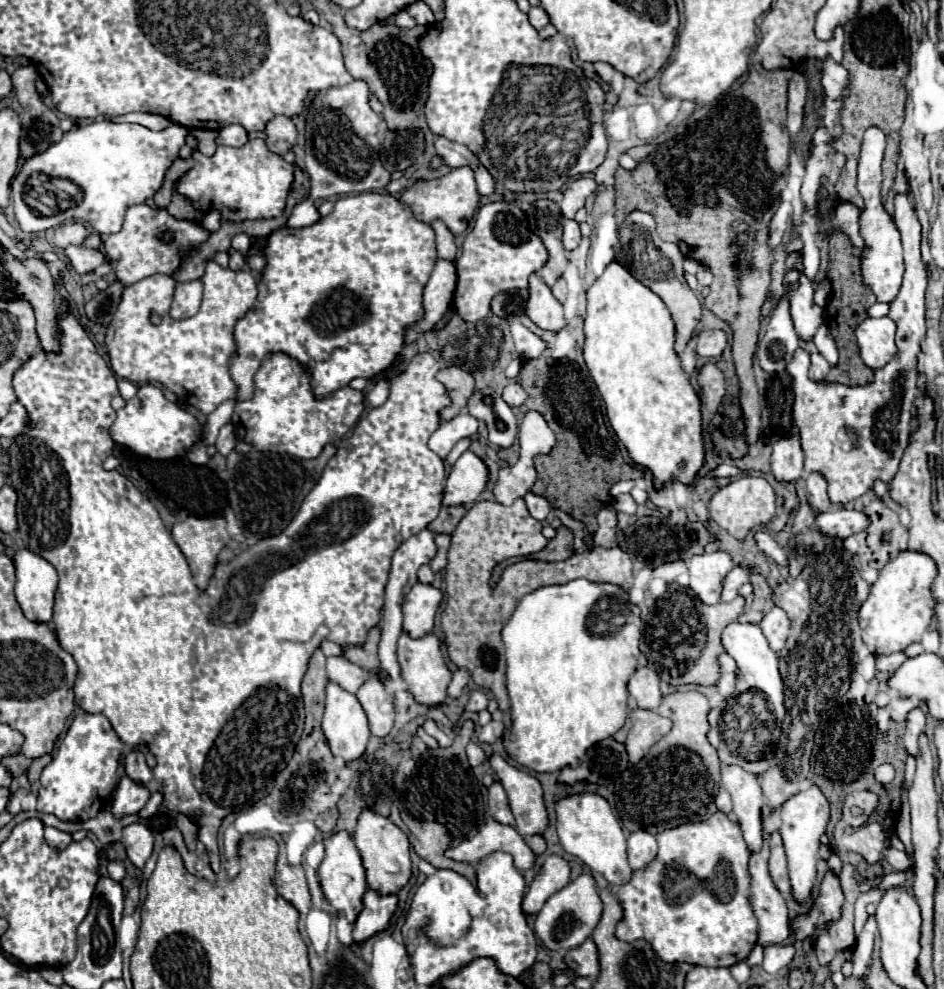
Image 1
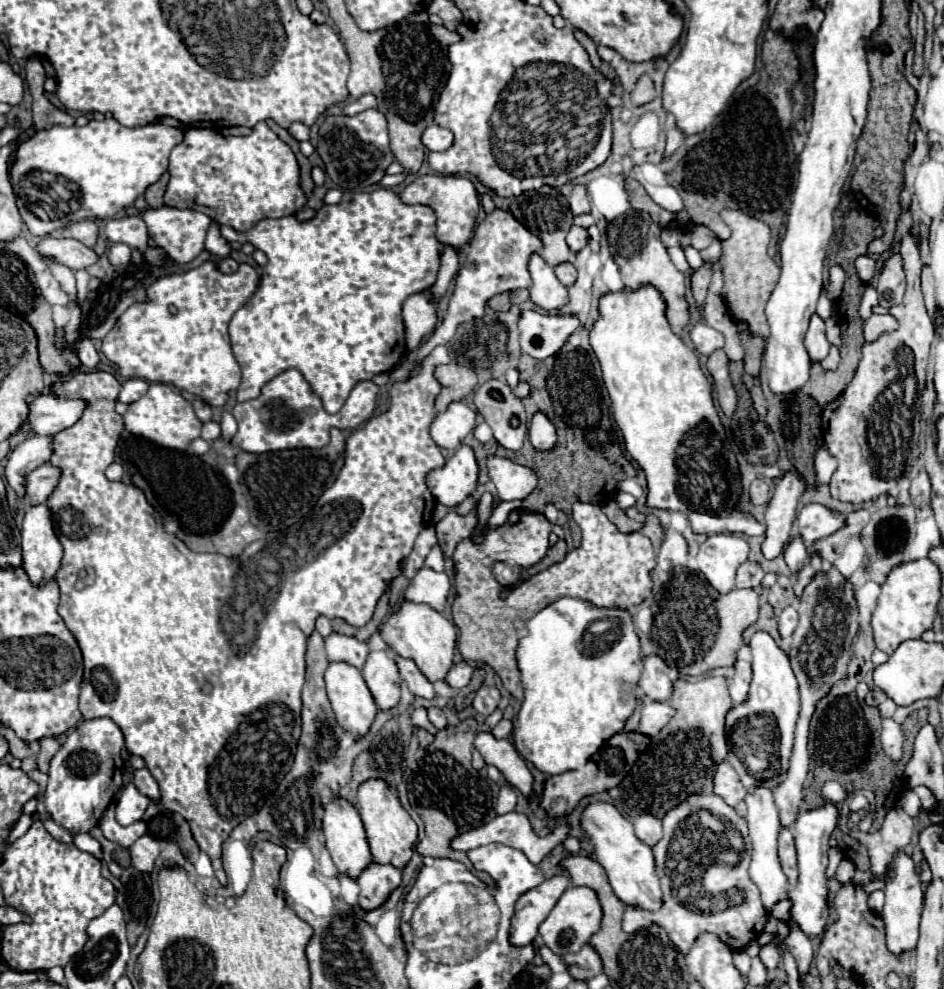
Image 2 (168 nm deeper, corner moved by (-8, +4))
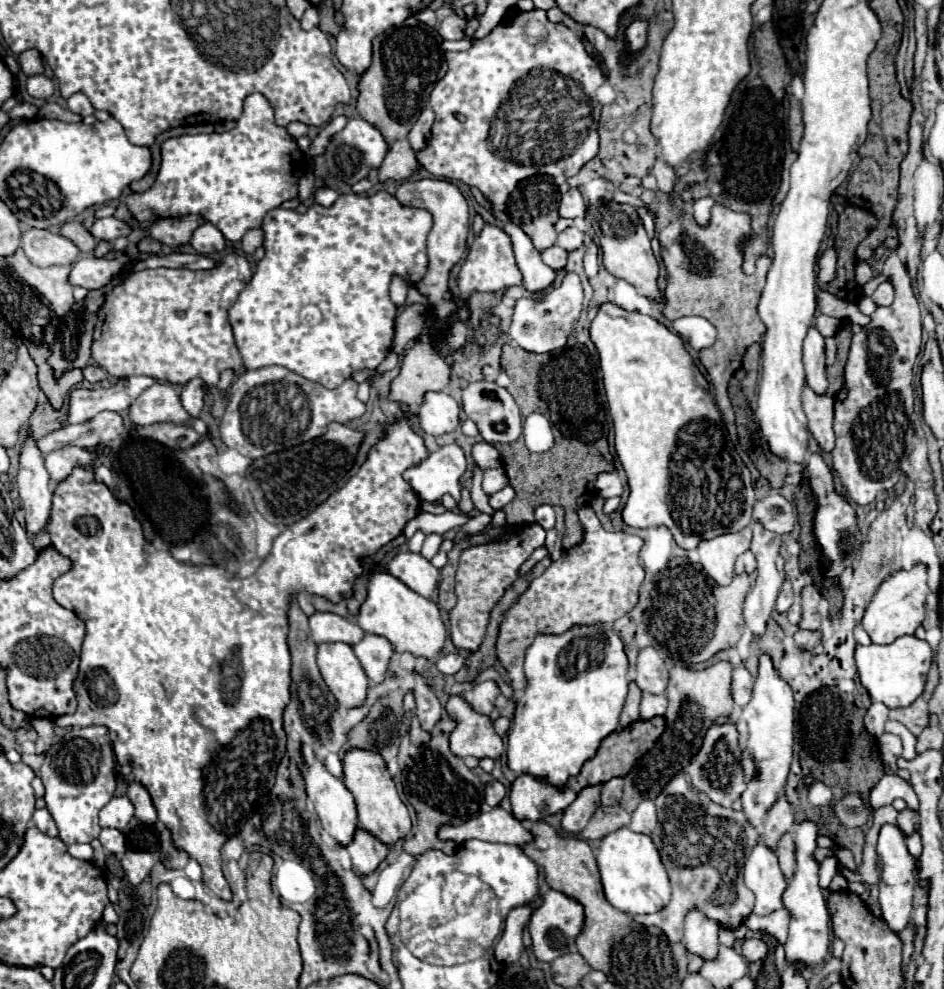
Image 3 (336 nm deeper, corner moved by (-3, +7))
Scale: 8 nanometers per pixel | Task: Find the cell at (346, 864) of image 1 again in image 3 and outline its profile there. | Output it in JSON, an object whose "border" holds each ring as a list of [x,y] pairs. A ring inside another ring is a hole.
{"border":[[[313,760],[313,762],[305,762],[301,764],[301,776],[305,780],[305,790],[309,800],[315,806],[315,812],[321,820],[321,826],[325,828],[325,832],[337,840],[339,844],[349,844],[349,840],[353,838],[353,828],[357,826],[357,810],[355,810],[355,802],[353,802],[353,794],[347,790],[347,786],[343,784],[343,780],[335,778],[333,774],[327,772],[327,768],[323,766],[321,760]]]}

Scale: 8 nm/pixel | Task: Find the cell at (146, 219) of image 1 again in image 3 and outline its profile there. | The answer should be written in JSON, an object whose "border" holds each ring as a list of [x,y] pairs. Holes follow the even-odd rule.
{"border":[[[113,216],[95,220],[93,226],[91,226],[91,234],[97,240],[107,240],[107,242],[113,242],[119,236],[127,236],[129,230],[131,230],[131,226],[127,222],[121,222],[117,218],[113,218]]]}

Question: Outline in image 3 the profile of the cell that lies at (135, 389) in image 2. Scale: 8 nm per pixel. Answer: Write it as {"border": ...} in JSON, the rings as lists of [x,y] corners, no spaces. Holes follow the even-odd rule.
{"border":[[[133,376],[123,378],[117,384],[109,388],[95,388],[95,390],[73,390],[71,402],[69,402],[69,420],[67,424],[79,424],[93,416],[97,416],[103,410],[111,412],[123,412],[127,410],[133,400],[153,386],[157,380],[151,376]]]}

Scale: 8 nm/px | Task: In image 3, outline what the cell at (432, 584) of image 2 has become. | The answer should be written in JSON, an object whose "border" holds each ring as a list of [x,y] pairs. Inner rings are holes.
{"border":[[[399,552],[393,560],[385,566],[389,574],[405,582],[417,594],[429,598],[439,582],[439,570],[425,560],[421,554],[415,552]]]}

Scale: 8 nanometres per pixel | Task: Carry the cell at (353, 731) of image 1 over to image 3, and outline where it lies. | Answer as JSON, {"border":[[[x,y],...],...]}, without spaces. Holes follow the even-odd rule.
{"border":[[[321,642],[317,648],[317,664],[329,690],[343,708],[361,706],[367,696],[369,678],[353,648],[345,642]]]}

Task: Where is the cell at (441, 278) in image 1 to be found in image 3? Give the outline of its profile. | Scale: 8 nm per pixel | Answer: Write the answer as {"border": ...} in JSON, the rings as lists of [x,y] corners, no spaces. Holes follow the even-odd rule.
{"border":[[[393,276],[391,280],[391,300],[401,306],[405,304],[405,298],[407,298],[407,288],[401,286],[401,276]]]}

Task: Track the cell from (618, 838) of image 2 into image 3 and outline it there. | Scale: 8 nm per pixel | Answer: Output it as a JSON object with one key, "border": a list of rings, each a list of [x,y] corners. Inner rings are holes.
{"border":[[[627,826],[613,834],[607,834],[599,846],[597,866],[605,888],[605,896],[615,908],[631,916],[637,916],[637,914],[659,912],[669,904],[671,898],[669,876],[651,836],[637,834]]]}

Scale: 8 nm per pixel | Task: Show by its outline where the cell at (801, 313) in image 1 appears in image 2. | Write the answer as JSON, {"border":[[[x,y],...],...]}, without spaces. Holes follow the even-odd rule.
{"border":[[[816,313],[810,317],[810,327],[808,327],[804,345],[806,345],[812,361],[822,361],[828,355],[830,343],[828,343],[828,339],[824,335],[824,321]]]}

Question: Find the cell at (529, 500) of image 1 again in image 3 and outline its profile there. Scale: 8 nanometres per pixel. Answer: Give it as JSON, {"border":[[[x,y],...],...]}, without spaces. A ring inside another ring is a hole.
{"border":[[[539,506],[535,510],[535,524],[539,524],[543,530],[555,528],[555,512],[551,506]]]}

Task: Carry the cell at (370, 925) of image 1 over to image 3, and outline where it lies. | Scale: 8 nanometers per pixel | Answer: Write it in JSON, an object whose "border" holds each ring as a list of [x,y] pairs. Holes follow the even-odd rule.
{"border":[[[357,826],[353,840],[347,844],[347,850],[351,854],[353,868],[357,868],[361,876],[371,874],[389,852],[389,848],[379,838],[375,838],[361,826]]]}

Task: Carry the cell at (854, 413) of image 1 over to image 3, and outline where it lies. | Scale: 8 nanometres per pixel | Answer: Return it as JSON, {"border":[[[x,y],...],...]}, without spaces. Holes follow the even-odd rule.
{"border":[[[893,252],[887,256],[879,276],[873,277],[862,287],[864,295],[872,295],[878,285],[889,282],[895,288],[895,300],[891,306],[877,308],[871,314],[871,322],[853,336],[849,358],[845,364],[845,386],[835,396],[835,448],[833,448],[833,468],[839,474],[849,498],[861,506],[871,504],[879,492],[891,490],[901,478],[901,456],[911,444],[911,414],[913,414],[913,364],[921,350],[921,314],[919,304],[911,288],[911,278],[907,268]]]}

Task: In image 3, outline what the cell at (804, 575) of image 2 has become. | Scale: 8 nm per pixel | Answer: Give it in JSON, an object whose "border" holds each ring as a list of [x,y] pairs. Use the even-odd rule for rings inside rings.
{"border":[[[809,584],[803,594],[801,594],[801,604],[803,604],[803,620],[799,622],[801,630],[823,630],[825,626],[829,626],[829,604],[827,600],[821,596],[821,592]]]}

